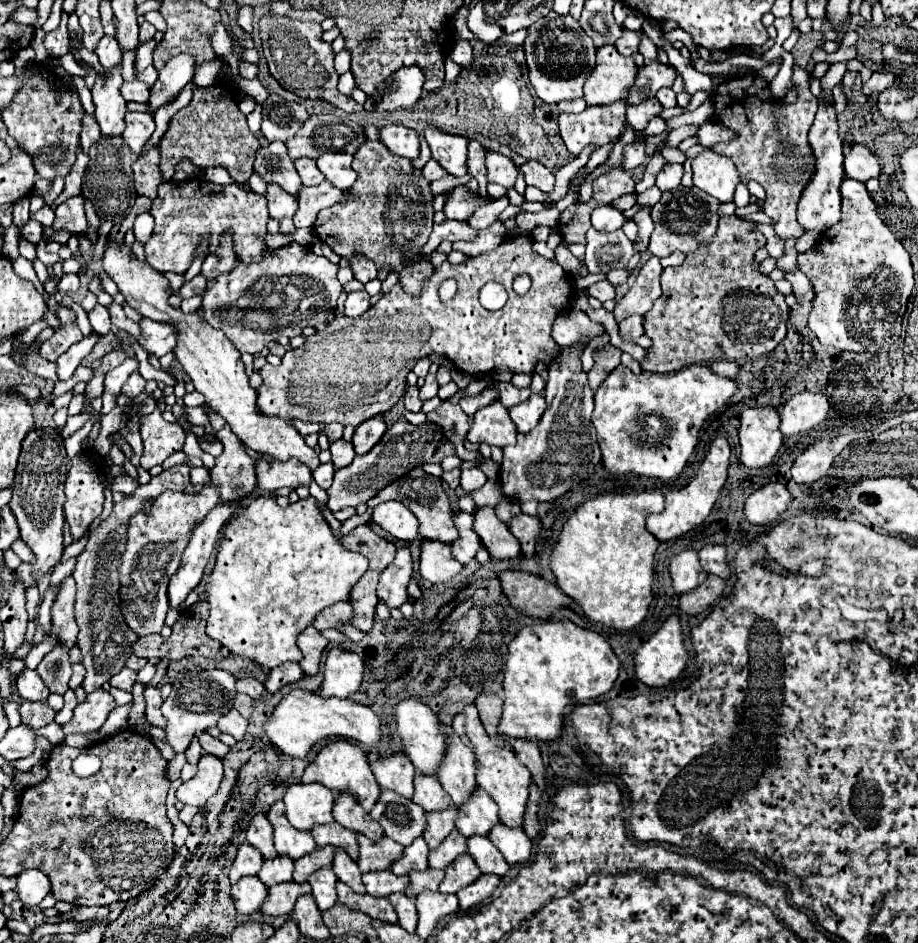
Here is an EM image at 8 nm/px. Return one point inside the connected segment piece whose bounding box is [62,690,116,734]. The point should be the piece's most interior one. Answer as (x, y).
(91, 716)

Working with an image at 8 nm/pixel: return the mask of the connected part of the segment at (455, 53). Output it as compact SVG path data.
M454 42L448 56L464 70L472 68L472 46L470 42Z

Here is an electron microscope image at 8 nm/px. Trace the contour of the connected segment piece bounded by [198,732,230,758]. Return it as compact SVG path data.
M200 732L200 734L198 734L198 738L200 738L202 750L204 750L206 754L212 754L212 756L224 758L224 756L230 752L230 748L228 748L226 744L222 744L218 738L212 738L208 732Z

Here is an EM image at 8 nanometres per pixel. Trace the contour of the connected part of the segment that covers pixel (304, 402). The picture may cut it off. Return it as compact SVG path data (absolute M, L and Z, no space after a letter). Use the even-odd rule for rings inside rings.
M530 238L504 240L496 250L468 258L464 264L452 266L444 262L440 268L434 270L434 276L424 286L420 298L404 294L402 288L396 284L368 312L364 312L362 318L342 316L338 320L332 320L332 324L328 324L326 330L310 336L304 346L288 350L280 366L266 364L260 370L264 382L258 388L258 408L268 416L280 416L284 420L300 418L314 420L320 424L340 422L344 426L360 426L368 418L392 410L398 404L402 392L406 390L406 374L414 368L418 358L424 358L434 352L444 354L460 372L470 376L484 376L494 368L508 370L512 374L534 374L538 362L550 366L554 364L554 360L558 360L558 352L562 352L562 348L552 340L552 326L558 314L572 306L572 296L572 278L564 272L564 268L558 262L538 256L532 250ZM516 274L528 274L532 278L532 288L526 296L518 296L512 290L512 280ZM448 278L454 278L458 282L458 292L448 304L444 304L438 298L438 286ZM488 282L498 282L508 292L508 302L498 312L486 310L478 302L478 292Z

